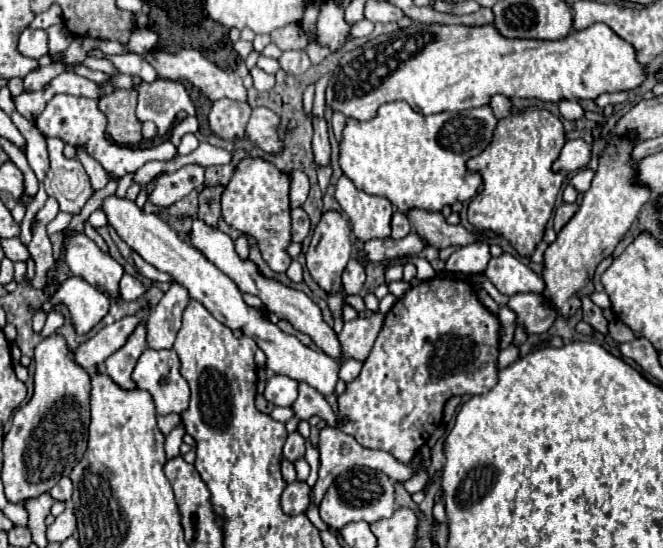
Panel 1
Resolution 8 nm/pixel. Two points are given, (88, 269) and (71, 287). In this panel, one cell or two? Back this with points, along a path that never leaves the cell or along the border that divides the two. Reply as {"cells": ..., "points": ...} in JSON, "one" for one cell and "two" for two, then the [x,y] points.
{"cells":"two","points":[[70,274],[80,278],[84,278],[86,282],[89,282],[89,285],[99,288],[105,295],[108,295],[113,301]]}

